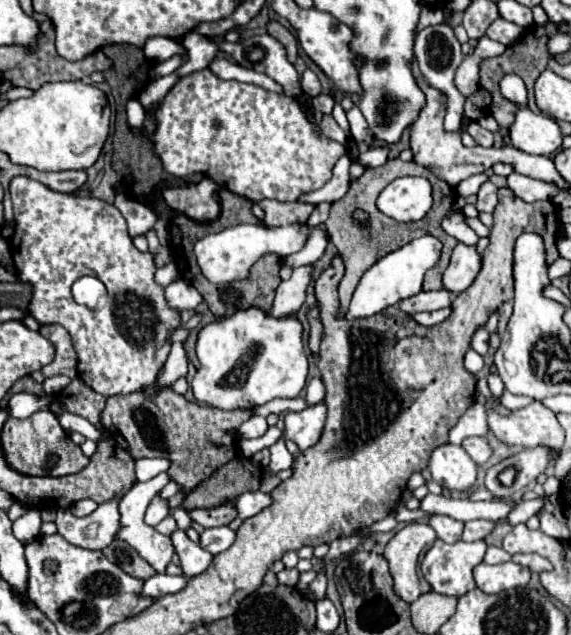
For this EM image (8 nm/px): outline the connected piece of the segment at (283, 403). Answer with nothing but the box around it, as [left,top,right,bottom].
[254,396,306,416]

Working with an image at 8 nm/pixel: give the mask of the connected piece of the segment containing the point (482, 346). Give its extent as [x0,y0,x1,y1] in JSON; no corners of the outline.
[470,328,490,354]

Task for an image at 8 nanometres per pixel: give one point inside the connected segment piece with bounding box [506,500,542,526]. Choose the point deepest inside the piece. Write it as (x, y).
(524, 510)

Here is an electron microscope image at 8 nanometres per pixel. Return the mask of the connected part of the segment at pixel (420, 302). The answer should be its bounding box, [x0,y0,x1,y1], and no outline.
[400,290,450,314]

